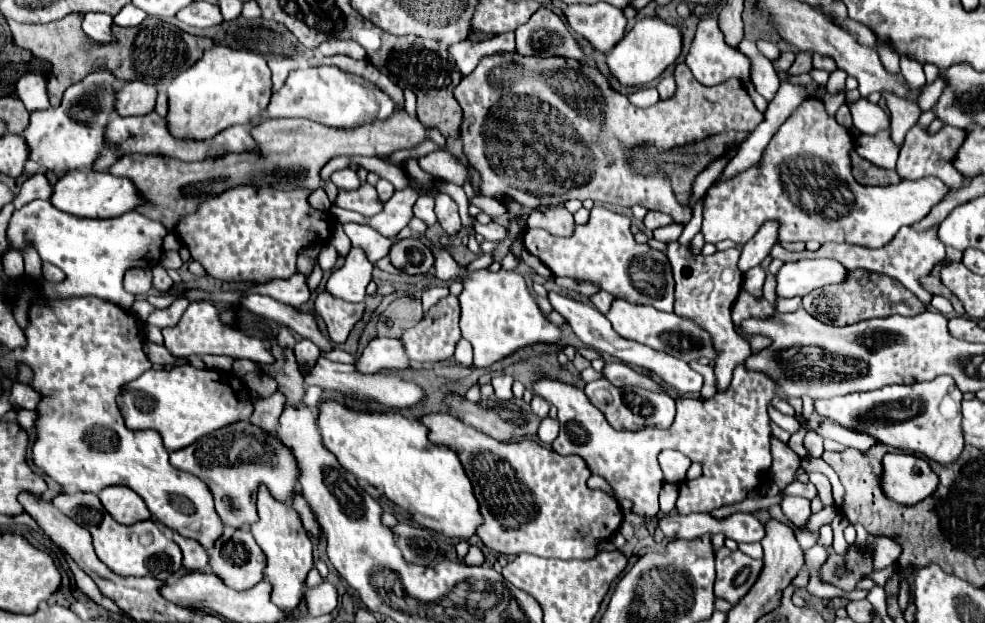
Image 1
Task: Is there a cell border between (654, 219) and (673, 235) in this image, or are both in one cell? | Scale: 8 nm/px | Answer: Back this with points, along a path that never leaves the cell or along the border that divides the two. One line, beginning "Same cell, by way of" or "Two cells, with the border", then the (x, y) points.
Two cells, with the border (653, 232), (655, 229), (658, 229), (659, 227), (666, 227), (667, 225), (670, 225), (673, 222)

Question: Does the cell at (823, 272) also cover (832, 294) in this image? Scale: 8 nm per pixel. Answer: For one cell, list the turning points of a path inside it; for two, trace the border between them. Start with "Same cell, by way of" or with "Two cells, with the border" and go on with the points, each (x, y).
Two cells, with the border (802, 298), (815, 289), (846, 282), (850, 276), (850, 270)

